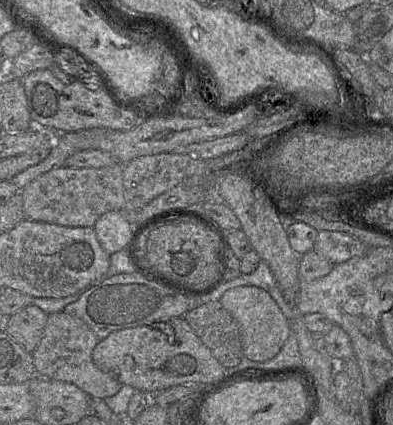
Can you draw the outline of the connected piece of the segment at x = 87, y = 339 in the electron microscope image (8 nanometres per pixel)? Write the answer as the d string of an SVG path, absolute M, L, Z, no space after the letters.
M63 311L49 314L40 343L31 353L37 376L72 383L91 398L105 400L114 396L122 384L111 374L100 370L92 360L92 352L98 341L82 320Z

